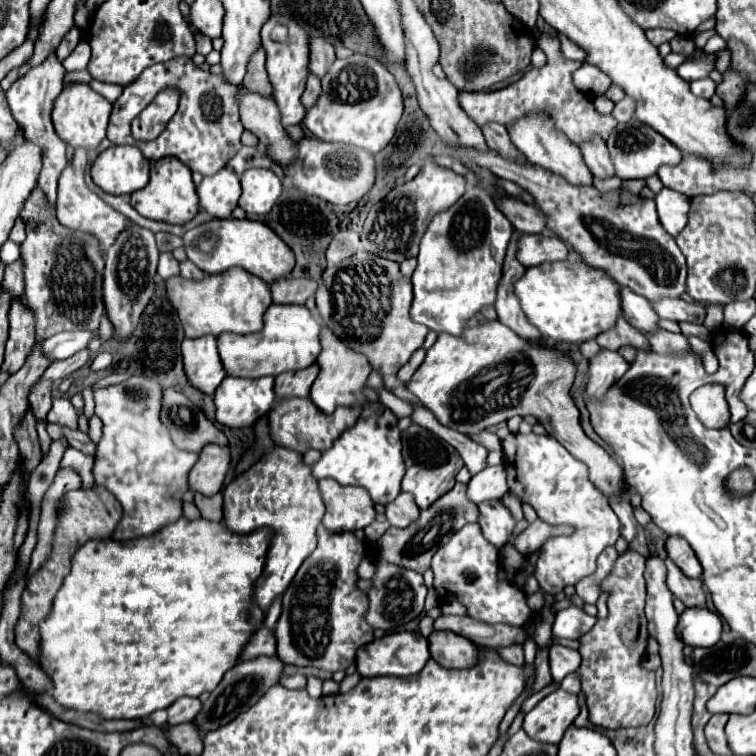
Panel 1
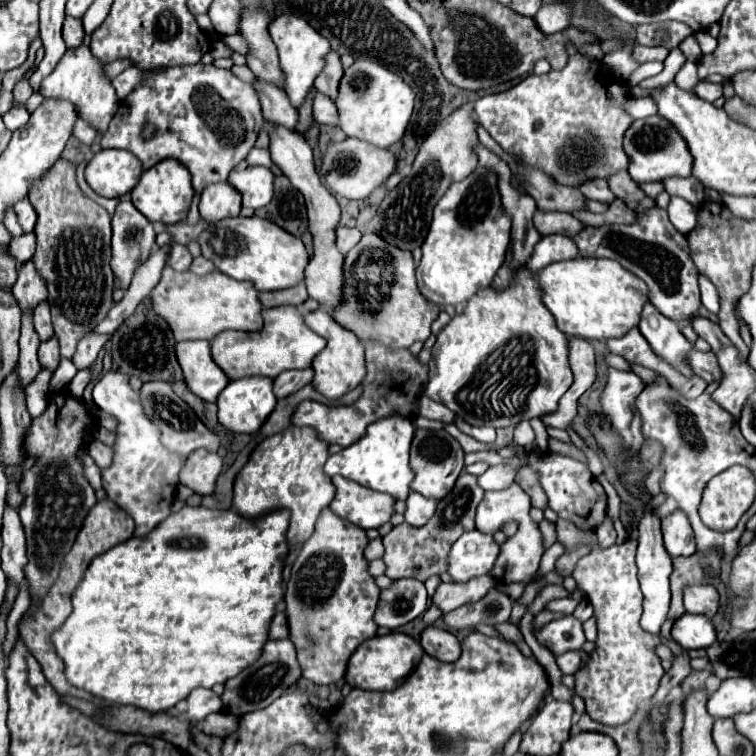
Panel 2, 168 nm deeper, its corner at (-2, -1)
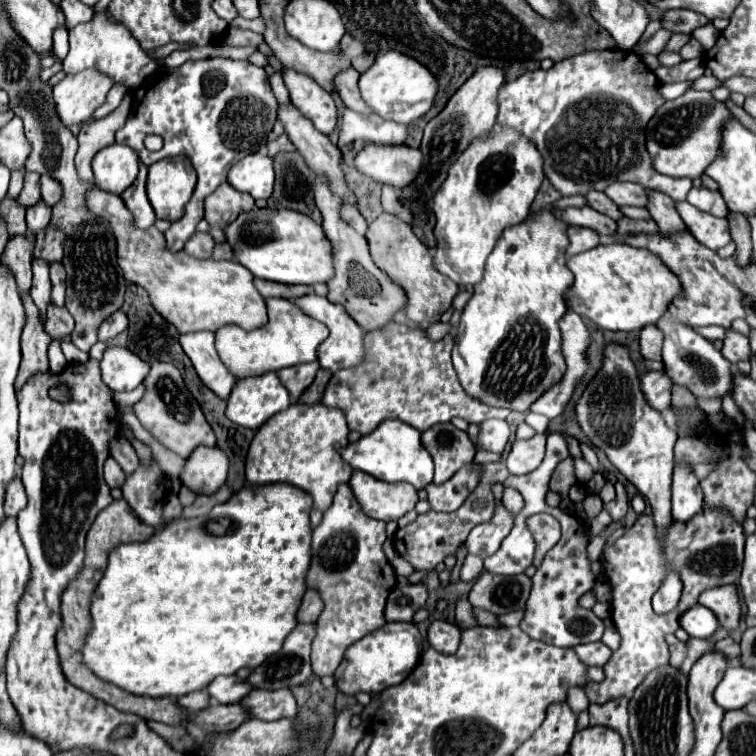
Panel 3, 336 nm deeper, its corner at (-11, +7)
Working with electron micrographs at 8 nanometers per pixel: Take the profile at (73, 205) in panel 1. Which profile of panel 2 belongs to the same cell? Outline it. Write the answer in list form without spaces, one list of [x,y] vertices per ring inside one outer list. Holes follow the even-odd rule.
[[[81,119],[75,121],[75,125],[73,125],[73,137],[75,137],[79,143],[91,147],[93,141],[95,141],[95,135],[97,135],[97,133],[91,131],[91,127],[87,127],[87,123],[83,123]]]

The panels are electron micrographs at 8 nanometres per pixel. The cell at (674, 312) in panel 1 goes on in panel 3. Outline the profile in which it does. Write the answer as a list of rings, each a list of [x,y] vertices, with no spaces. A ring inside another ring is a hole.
[[[728,329],[726,339],[724,339],[722,353],[724,353],[724,357],[726,357],[730,363],[750,361],[750,341],[748,341],[748,337],[736,335],[734,331]]]

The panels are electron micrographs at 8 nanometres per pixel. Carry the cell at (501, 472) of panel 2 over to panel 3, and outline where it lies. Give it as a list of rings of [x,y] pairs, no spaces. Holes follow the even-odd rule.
[[[538,433],[530,439],[516,439],[506,459],[508,471],[512,475],[524,475],[534,471],[542,463],[544,451],[546,451],[546,433]]]

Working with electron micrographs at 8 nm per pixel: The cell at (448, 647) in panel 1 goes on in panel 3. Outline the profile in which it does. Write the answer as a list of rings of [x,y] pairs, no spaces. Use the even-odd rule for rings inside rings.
[[[434,621],[428,627],[428,643],[440,653],[454,653],[460,643],[460,629],[448,621]]]

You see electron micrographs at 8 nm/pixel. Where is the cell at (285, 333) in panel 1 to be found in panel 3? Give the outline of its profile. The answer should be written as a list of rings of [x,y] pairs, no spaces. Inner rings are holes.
[[[268,299],[268,323],[254,331],[244,331],[236,325],[226,325],[216,331],[216,351],[226,369],[236,377],[256,377],[268,371],[316,361],[318,345],[328,337],[328,327],[304,315],[288,299]]]

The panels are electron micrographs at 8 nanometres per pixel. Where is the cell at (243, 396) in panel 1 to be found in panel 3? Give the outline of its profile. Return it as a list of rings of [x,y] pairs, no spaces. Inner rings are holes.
[[[264,373],[260,377],[246,377],[236,381],[228,397],[226,415],[240,427],[258,429],[288,405],[290,393],[282,387],[276,373]]]

